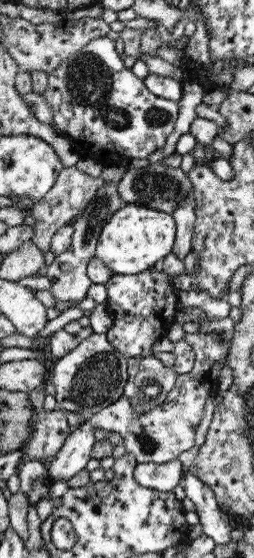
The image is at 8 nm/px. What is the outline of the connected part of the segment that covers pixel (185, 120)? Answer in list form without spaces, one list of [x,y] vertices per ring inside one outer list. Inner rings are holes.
[[[191,80],[183,81],[181,86],[183,86],[183,95],[181,95],[181,99],[177,101],[179,108],[177,121],[175,121],[173,131],[168,137],[167,143],[164,145],[165,149],[163,149],[163,151],[157,151],[155,155],[151,155],[149,158],[153,163],[157,163],[165,157],[176,153],[175,145],[177,145],[179,135],[187,133],[193,119],[197,117],[197,114],[195,114],[195,107],[202,103],[201,98],[205,91],[199,84],[197,84],[197,82]]]

